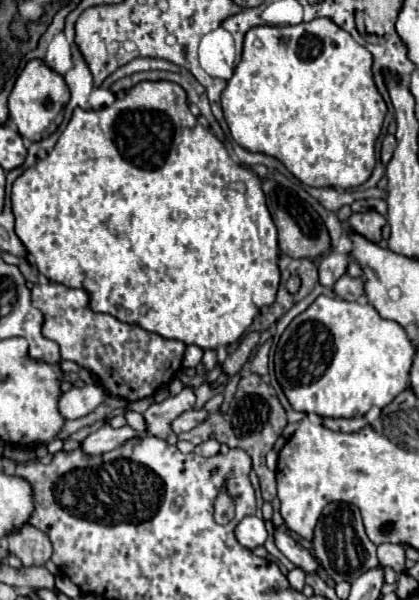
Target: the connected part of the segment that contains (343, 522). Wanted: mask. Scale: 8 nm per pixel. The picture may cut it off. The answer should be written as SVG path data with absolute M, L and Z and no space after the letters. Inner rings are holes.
M341 502L329 504L325 508L325 516L319 518L319 522L313 530L311 546L313 546L315 558L323 564L325 572L335 582L343 582L343 580L353 582L363 572L379 566L379 560L375 554L375 544L371 544L371 540L367 538L361 514L359 514L357 506L353 506L353 504L341 504Z

